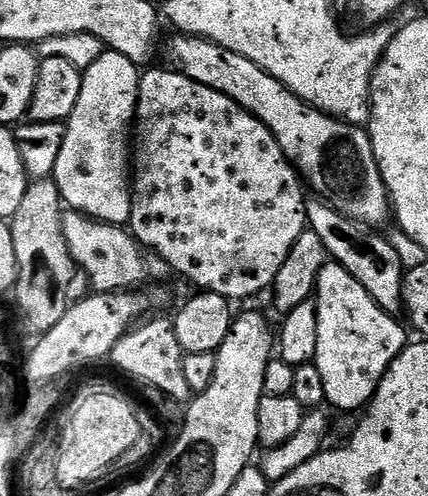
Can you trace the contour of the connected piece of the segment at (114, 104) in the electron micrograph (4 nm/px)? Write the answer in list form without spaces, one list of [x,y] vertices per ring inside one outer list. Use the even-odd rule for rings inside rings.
[[[106,48],[102,55],[96,59],[92,65],[82,71],[82,87],[80,88],[80,100],[76,100],[76,108],[72,108],[72,116],[65,123],[66,135],[64,144],[60,148],[60,156],[56,156],[56,168],[52,175],[52,180],[58,186],[58,191],[63,203],[71,211],[84,214],[87,218],[93,218],[96,222],[107,222],[113,226],[125,227],[130,220],[130,195],[132,193],[132,127],[134,125],[134,115],[138,112],[138,79],[140,68],[128,56],[120,56],[120,52]]]

